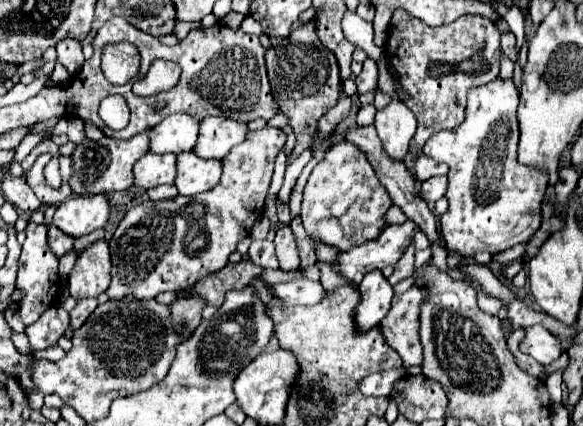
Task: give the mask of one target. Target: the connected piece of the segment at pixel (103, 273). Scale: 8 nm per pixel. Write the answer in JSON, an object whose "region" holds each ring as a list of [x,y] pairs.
{"region":[[[98,240],[90,248],[86,248],[78,260],[74,270],[68,276],[70,296],[76,300],[96,298],[110,286],[110,252],[108,242]]]}

